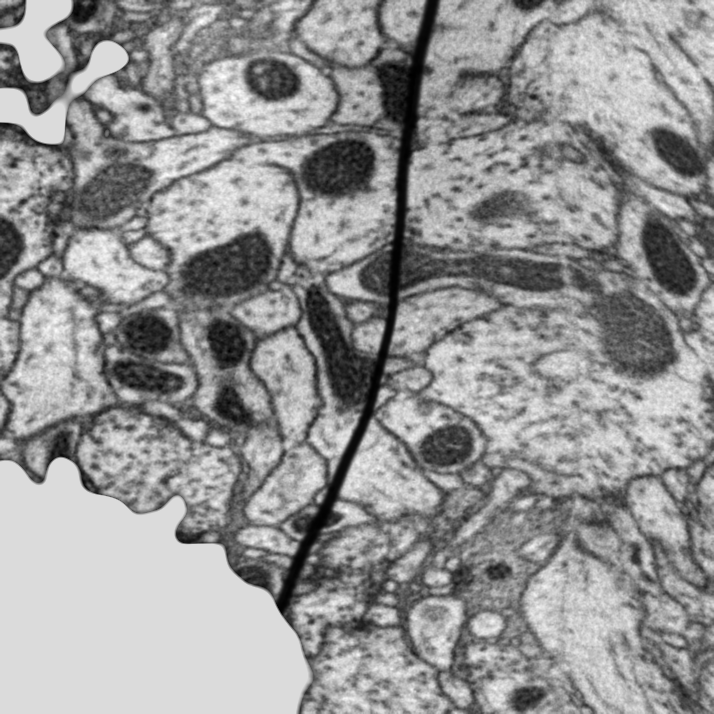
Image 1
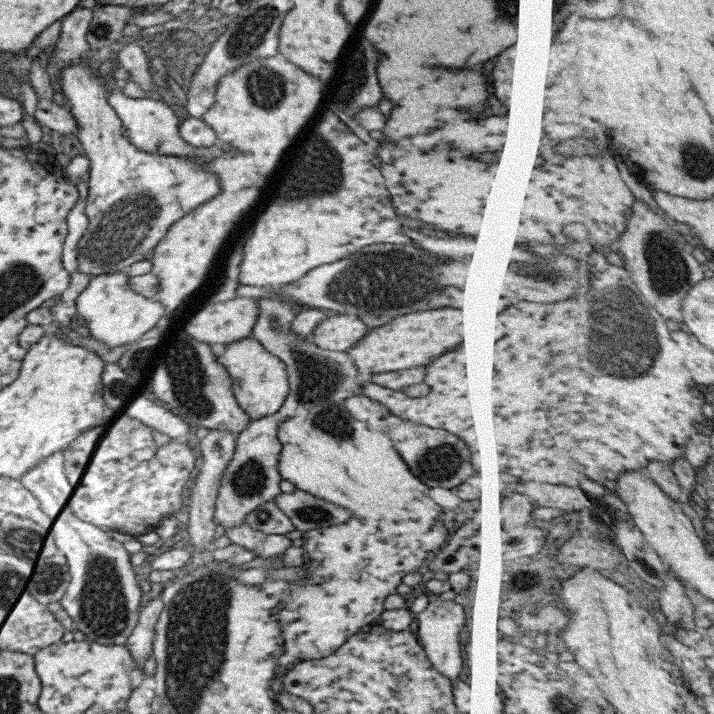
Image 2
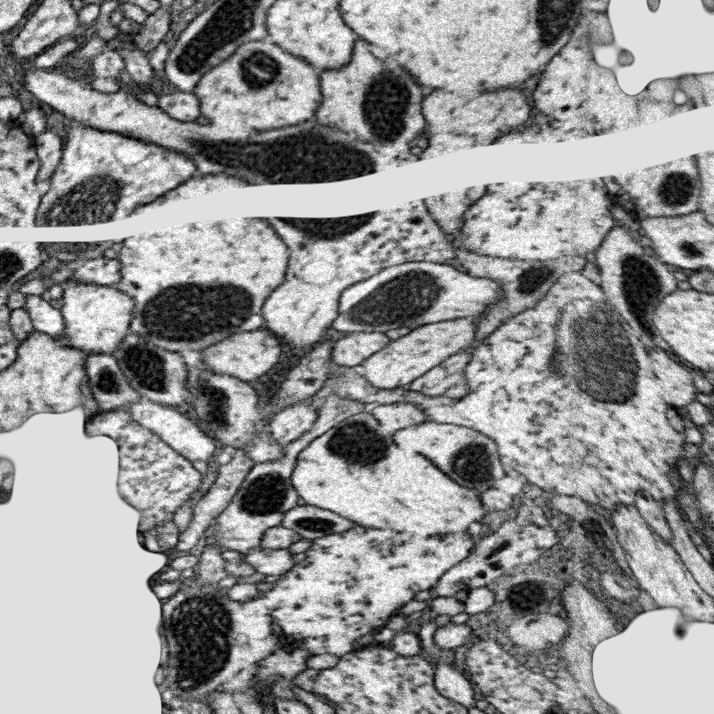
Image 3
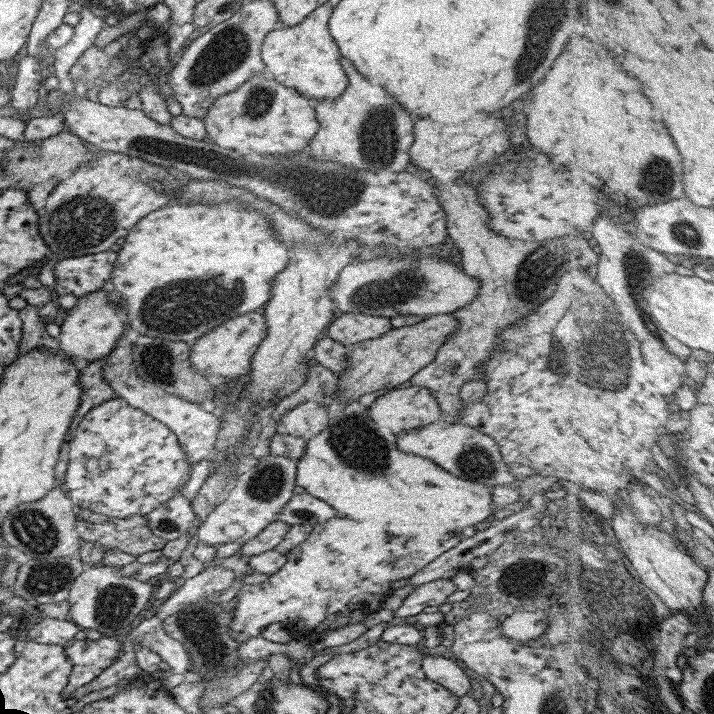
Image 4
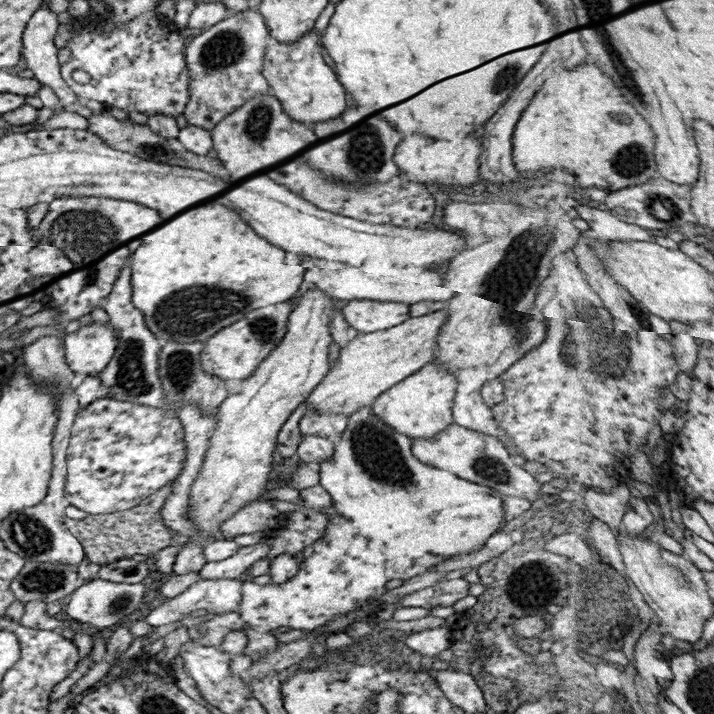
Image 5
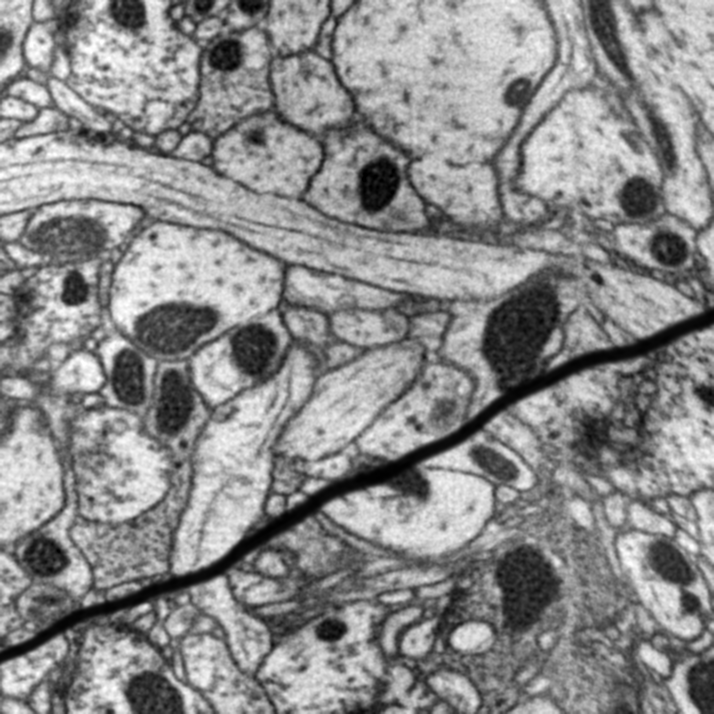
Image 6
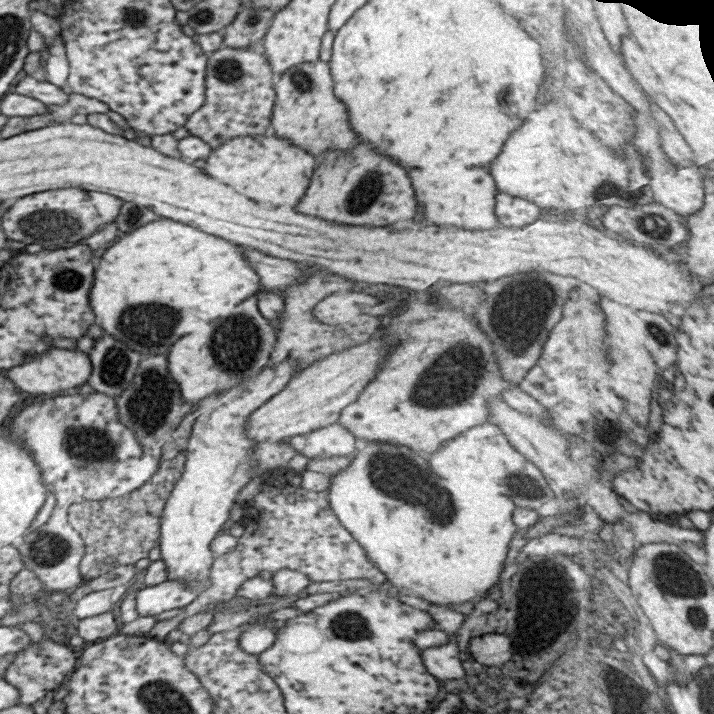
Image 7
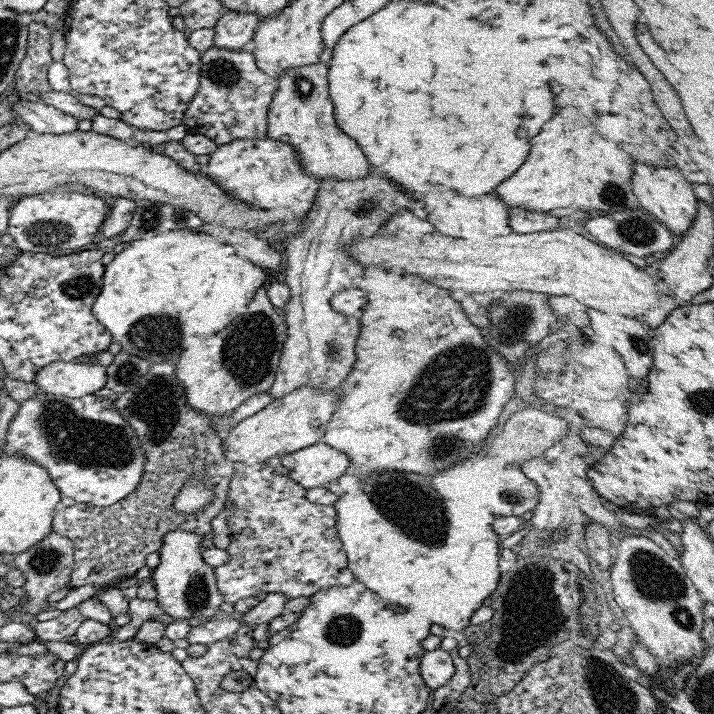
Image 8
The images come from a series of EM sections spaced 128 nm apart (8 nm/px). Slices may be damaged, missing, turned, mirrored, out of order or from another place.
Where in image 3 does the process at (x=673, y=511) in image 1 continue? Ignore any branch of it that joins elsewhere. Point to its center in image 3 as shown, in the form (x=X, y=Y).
(x=661, y=572)

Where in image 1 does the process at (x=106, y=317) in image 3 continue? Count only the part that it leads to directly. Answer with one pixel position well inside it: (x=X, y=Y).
(x=95, y=256)

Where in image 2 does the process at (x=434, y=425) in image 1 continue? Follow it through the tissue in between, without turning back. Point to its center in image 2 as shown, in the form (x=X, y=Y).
(x=437, y=459)

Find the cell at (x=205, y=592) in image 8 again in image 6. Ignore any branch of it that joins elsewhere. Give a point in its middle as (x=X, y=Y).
(x=233, y=466)

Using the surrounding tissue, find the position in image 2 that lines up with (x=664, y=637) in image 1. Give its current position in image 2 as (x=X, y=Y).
(x=688, y=640)

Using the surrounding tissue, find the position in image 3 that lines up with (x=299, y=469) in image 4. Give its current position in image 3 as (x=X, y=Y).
(x=299, y=482)

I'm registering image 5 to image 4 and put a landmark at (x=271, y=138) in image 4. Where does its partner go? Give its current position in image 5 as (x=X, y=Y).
(x=272, y=147)

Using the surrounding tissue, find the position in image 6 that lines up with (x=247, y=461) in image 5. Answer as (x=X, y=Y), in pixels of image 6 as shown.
(x=242, y=489)

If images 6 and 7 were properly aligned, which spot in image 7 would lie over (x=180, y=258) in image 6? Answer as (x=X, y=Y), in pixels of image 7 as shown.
(x=167, y=250)

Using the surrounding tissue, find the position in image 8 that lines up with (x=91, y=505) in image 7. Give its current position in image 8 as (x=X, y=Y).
(x=85, y=512)

